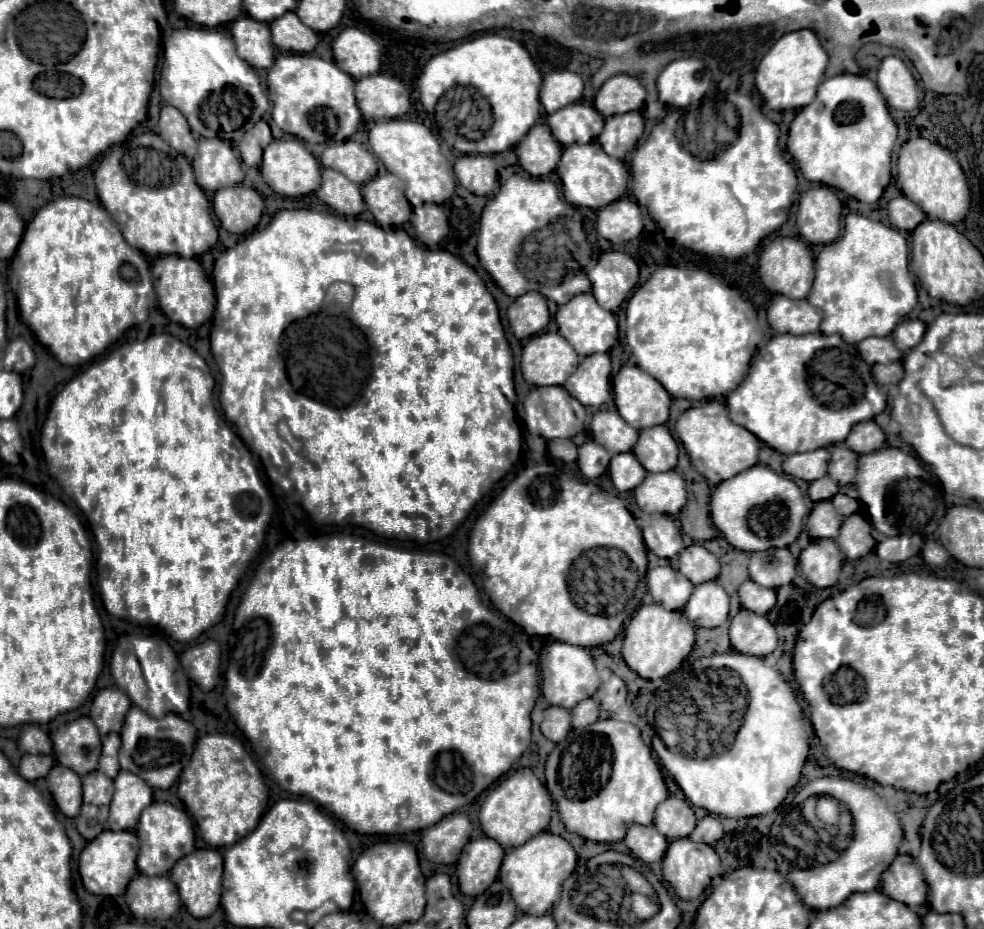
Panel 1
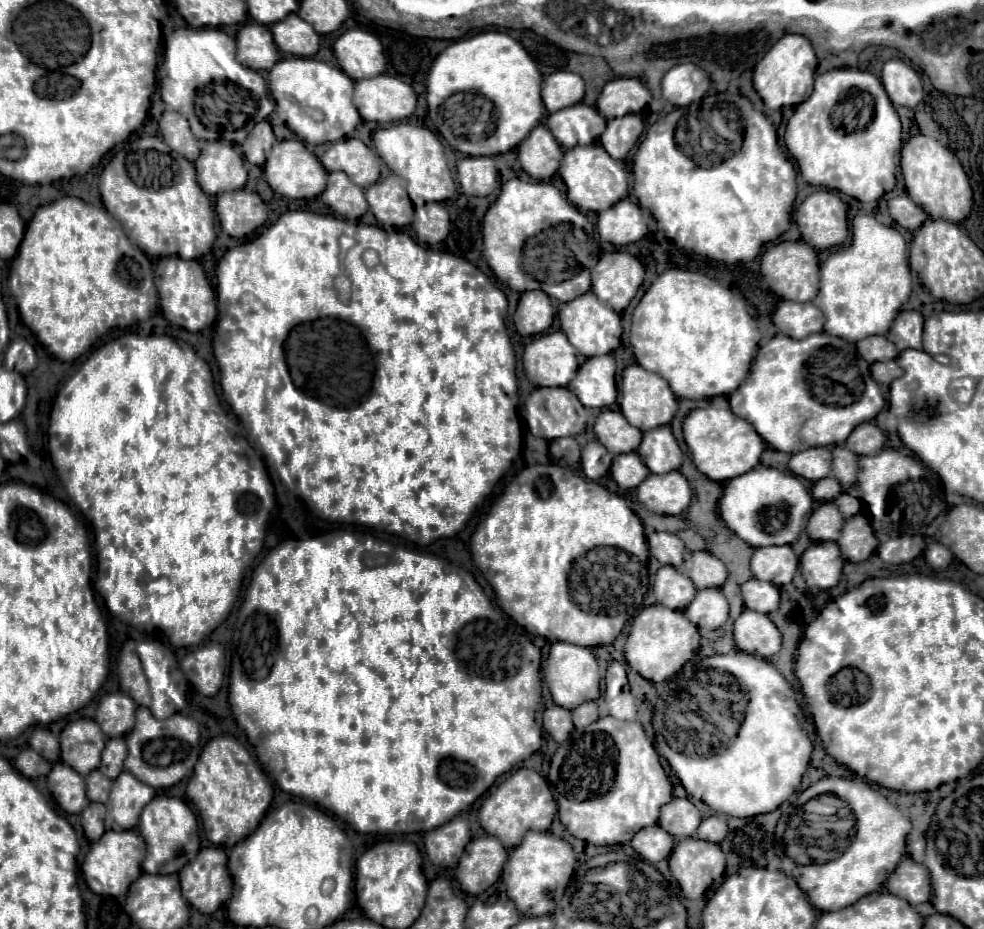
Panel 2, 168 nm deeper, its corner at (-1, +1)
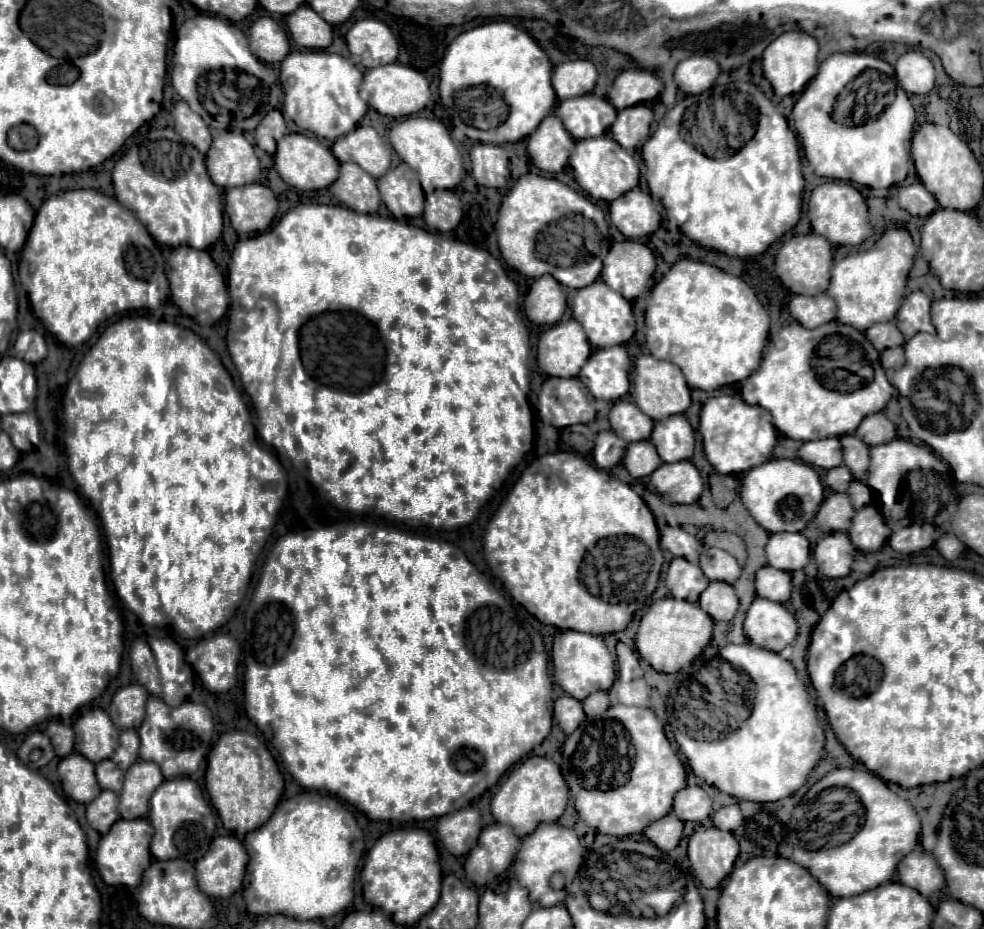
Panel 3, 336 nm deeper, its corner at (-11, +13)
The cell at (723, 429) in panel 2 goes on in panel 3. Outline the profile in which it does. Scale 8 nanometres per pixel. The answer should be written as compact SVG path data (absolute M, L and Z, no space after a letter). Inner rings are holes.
M738 395L712 397L700 411L700 427L704 439L704 453L718 473L746 473L750 467L764 463L772 457L776 445L776 427L772 425L770 413L758 405L744 403Z

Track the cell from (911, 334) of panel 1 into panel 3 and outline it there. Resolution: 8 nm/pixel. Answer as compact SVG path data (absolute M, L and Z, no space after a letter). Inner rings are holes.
M914 291L904 299L896 315L896 325L906 339L912 339L920 331L936 333L934 325L930 323L930 305L930 297L926 297L922 291Z

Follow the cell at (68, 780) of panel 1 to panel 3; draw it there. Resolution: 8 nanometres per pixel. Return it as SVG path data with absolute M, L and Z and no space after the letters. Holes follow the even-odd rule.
M78 753L60 759L58 777L66 795L78 803L90 803L90 799L96 799L102 791L94 777L94 763Z

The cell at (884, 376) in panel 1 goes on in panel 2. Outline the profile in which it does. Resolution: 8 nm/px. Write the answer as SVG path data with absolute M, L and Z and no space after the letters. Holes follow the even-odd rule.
M896 361L874 363L874 365L870 367L870 371L872 371L872 377L874 377L880 385L888 385L888 383L892 383L894 379L902 377L902 369L900 369L900 365L898 365Z

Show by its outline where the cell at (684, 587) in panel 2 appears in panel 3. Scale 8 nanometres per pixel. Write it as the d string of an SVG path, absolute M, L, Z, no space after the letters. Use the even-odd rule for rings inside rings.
M674 557L668 573L666 573L666 585L674 599L684 599L696 603L700 593L708 587L708 579L702 575L702 569L684 557Z

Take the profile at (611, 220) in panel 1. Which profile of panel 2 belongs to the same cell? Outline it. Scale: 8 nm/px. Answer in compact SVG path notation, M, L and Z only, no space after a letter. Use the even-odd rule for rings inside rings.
M622 199L620 203L612 205L608 211L602 211L598 215L596 227L598 227L600 239L616 247L636 243L648 233L640 207L630 199Z

